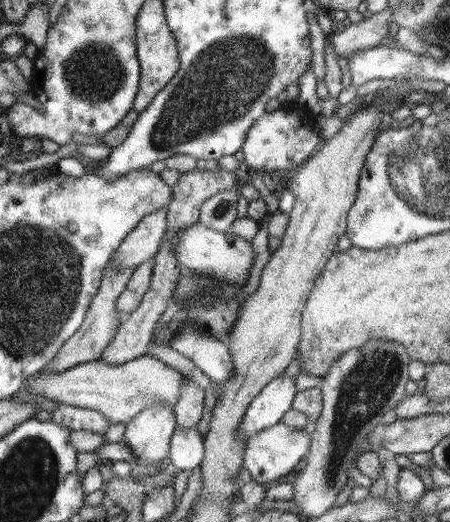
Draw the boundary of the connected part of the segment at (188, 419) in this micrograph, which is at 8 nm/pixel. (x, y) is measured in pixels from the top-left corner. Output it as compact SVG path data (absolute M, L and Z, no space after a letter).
M183 375L178 402L173 406L179 429L196 427L202 418L205 398L201 388L190 378Z

